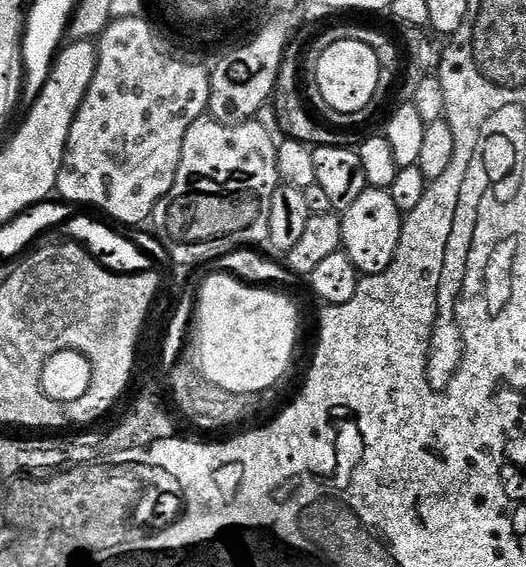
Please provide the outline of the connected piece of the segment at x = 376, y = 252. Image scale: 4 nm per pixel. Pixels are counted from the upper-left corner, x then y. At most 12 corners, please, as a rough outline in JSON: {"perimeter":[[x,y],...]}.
{"perimeter":[[370,186],[343,212],[341,246],[362,276],[383,273],[403,213]]}

